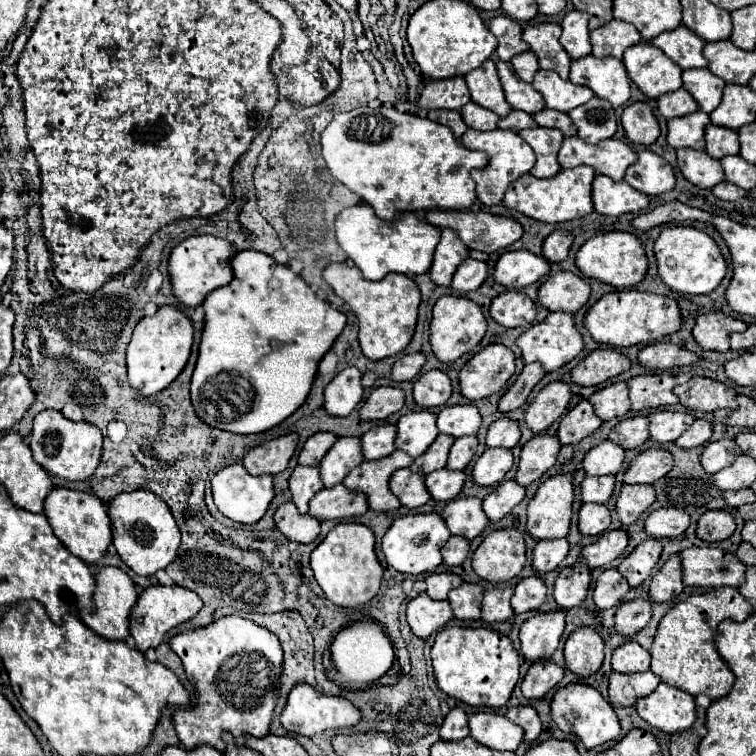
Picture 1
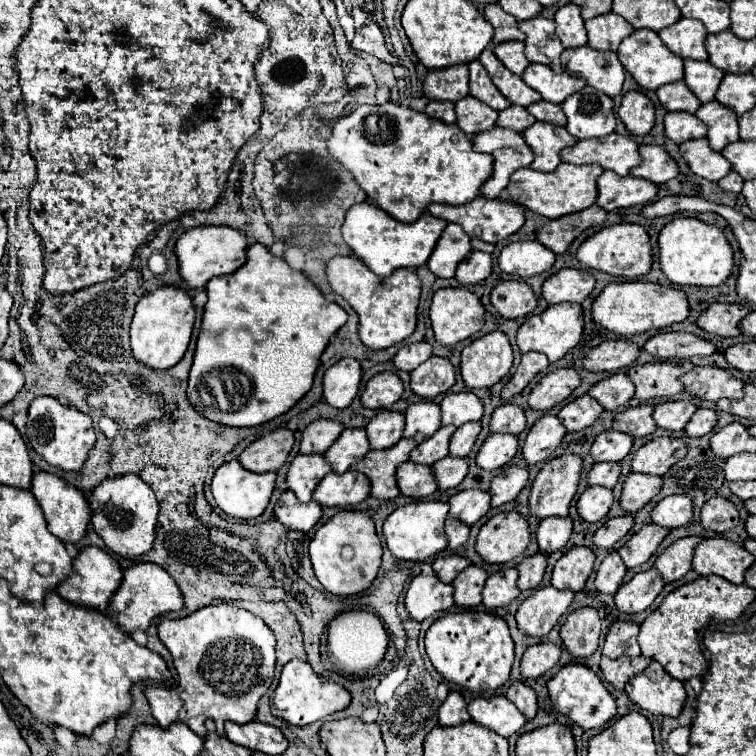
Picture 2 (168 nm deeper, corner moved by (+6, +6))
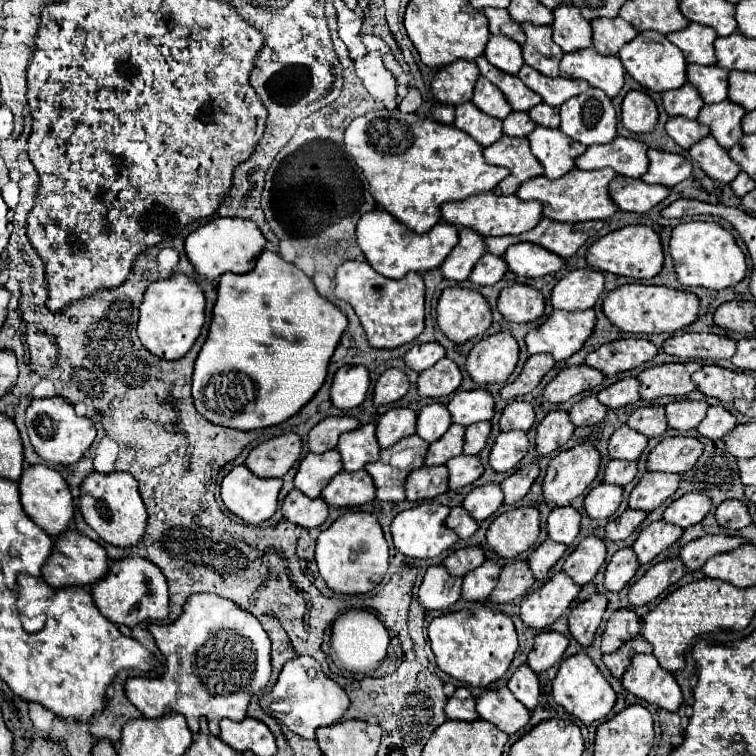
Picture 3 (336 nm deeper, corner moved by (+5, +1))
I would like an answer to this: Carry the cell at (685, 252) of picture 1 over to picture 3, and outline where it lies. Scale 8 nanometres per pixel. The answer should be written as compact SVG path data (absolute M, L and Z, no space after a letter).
M705 221L679 223L677 227L673 227L669 253L675 263L677 281L683 287L705 287L719 291L739 283L747 271L743 251L735 243L733 235L719 223L705 223Z

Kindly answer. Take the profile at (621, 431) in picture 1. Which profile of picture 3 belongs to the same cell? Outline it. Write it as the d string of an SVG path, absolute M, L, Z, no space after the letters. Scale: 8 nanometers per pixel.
M647 405L647 407L639 407L635 409L629 419L627 425L635 431L639 431L641 435L645 435L647 439L659 437L667 431L667 421L665 421L665 409L661 405Z

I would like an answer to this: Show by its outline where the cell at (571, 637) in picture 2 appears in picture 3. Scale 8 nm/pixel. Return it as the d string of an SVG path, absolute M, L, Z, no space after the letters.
M593 595L591 599L583 601L569 613L569 633L579 645L589 647L593 643L605 607L607 607L607 599L603 595Z

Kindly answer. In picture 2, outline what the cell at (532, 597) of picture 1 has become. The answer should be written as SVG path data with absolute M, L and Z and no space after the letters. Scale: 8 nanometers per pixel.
M538 552L534 556L526 556L520 564L518 564L518 572L520 572L520 578L518 578L518 588L522 592L526 590L534 590L544 572L546 572L546 566L548 566L548 554L544 552Z

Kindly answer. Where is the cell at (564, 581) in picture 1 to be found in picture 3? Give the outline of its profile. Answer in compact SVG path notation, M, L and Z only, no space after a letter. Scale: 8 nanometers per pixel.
M585 537L577 549L565 559L563 571L577 583L587 585L597 575L601 563L605 561L605 543L597 537Z

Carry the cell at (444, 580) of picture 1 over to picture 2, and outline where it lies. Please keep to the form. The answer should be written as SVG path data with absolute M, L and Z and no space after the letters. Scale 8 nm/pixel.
M450 554L450 556L440 556L434 560L432 568L434 572L440 576L440 580L444 582L452 582L464 568L468 568L472 562L464 556L456 556L456 554Z

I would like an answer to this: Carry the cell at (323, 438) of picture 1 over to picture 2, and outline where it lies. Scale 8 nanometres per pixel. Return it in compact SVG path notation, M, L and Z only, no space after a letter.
M314 420L302 434L300 452L302 454L324 454L326 448L342 434L344 424L338 420Z

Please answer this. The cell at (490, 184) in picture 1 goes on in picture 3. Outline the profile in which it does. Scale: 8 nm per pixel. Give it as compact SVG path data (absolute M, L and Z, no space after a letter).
M503 135L499 141L483 149L483 157L487 163L503 165L511 171L511 175L493 189L497 195L513 195L523 181L543 173L543 167L529 149L527 137Z

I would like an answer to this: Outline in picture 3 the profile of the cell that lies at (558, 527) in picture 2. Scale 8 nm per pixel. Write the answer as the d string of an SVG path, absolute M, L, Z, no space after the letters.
M573 507L553 509L547 519L547 535L551 541L571 545L579 533L581 515Z

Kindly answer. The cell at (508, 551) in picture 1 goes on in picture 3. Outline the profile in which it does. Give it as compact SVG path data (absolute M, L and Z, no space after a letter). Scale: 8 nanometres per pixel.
M519 507L501 513L487 529L487 545L503 559L513 559L533 547L539 535L539 511Z

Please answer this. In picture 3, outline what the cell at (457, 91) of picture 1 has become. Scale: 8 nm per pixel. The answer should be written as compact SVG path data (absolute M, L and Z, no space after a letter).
M455 61L445 65L433 79L431 91L437 101L447 105L461 105L471 101L473 87L479 77L475 61Z

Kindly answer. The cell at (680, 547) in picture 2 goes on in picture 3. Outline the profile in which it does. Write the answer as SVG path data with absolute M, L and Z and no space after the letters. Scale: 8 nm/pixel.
M705 535L705 537L699 537L691 543L687 543L681 549L679 559L685 565L685 571L697 571L705 565L705 561L709 557L713 557L717 553L731 551L743 543L745 543L745 539L733 537L733 535Z

